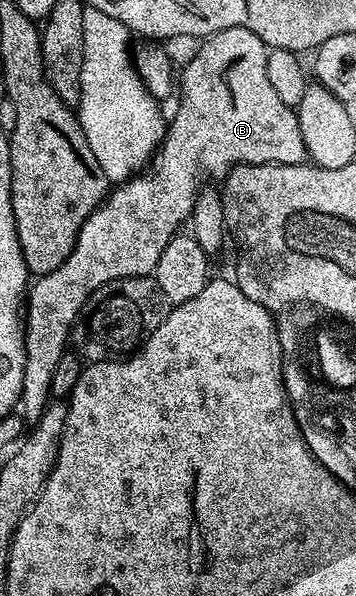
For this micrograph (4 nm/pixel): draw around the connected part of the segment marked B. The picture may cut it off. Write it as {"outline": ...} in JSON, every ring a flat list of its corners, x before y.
{"outline":[[226,28,219,30,216,34,209,34,207,38,199,43,200,46,196,50,196,55,189,60,184,66,184,71,178,74,178,94,180,90,180,103,176,106,176,115,170,118,167,123,164,138,160,141,160,145,156,148,156,153,150,159,150,165,143,172,137,172,132,175,126,182,119,183,105,198,102,205,82,224,82,228,76,237,70,256,66,256,66,260,62,260,62,264,58,264,58,268,54,268,54,272,39,275,29,285,26,295,26,309,23,311,24,319,24,367,22,368,22,392,20,393,20,401,18,403,19,413,24,413,25,423,31,424,37,422,42,416,42,412,47,408,52,396,51,381,54,377,54,368,58,365,58,360,62,359,65,351,69,349,70,339,74,333,72,325,78,322,80,318,80,310,86,304,87,298,95,289,102,287,102,284,108,284,119,278,126,277,146,277,155,271,158,260,162,256,162,252,166,248,166,244,170,244,170,240,175,238,180,226,189,221,192,217,192,200,196,197,200,174,209,174,210,177,216,178,212,180,223,179,236,166,253,166,254,164,279,164,280,166,298,166,301,165,309,157,306,147,304,147,302,134,299,132,298,116,293,107,282,104,282,100,274,92,274,87,270,84,270,80,266,80,266,60,268,59,269,49,265,44,246,28]]}

